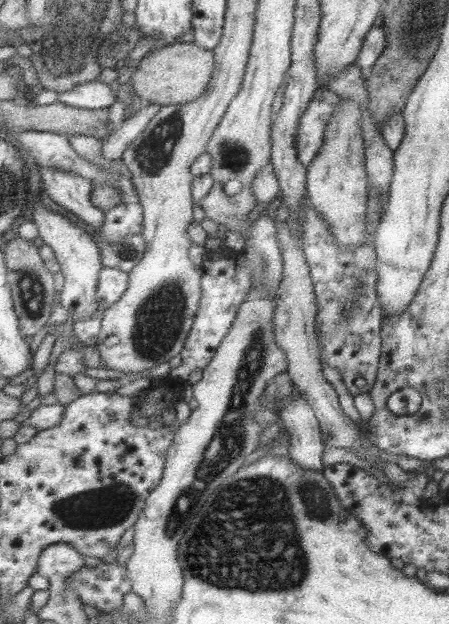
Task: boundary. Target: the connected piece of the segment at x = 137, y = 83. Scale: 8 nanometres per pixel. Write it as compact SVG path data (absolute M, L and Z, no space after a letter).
M178 42L174 45L153 49L138 59L139 66L129 83L143 104L155 103L162 106L184 105L204 95L211 86L212 75L216 71L214 51L202 48L196 43Z

